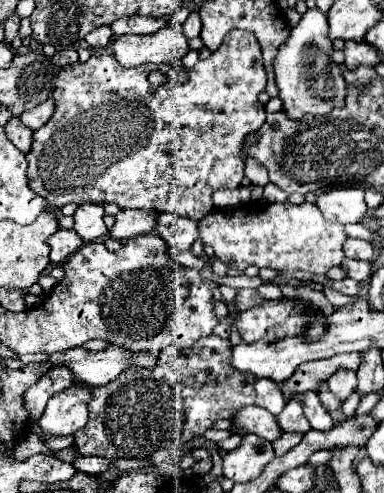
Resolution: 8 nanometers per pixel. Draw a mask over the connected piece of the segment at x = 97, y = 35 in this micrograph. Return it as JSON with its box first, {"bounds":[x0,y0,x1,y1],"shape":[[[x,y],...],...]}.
{"bounds":[84,26,112,48],"shape":[[[100,26],[96,30],[92,30],[84,40],[92,46],[92,48],[104,48],[112,38],[112,30],[110,26]]]}

